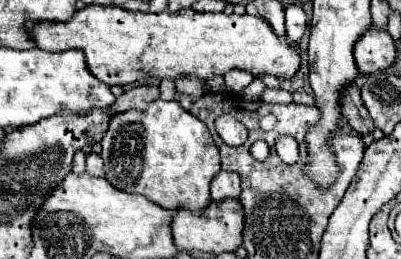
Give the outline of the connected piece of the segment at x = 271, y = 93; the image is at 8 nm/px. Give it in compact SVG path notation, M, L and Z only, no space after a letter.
M266 87L264 93L262 93L262 101L264 103L290 103L292 101L292 93L286 91L286 89L272 89L272 87Z

